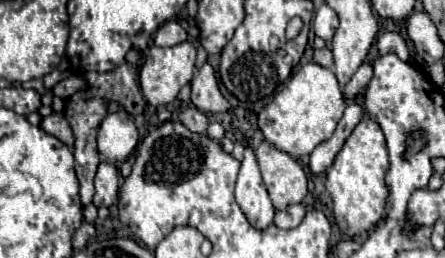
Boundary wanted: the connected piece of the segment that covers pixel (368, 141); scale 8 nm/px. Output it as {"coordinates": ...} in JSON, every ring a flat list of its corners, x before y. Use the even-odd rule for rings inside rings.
{"coordinates":[[366,114,346,140,344,148,338,152,326,176,326,190,334,204,334,218,340,230,346,232,348,236,356,236,374,228,376,222,384,216,384,208,388,202,388,186,384,182,386,172,388,148,384,134,378,122]]}

